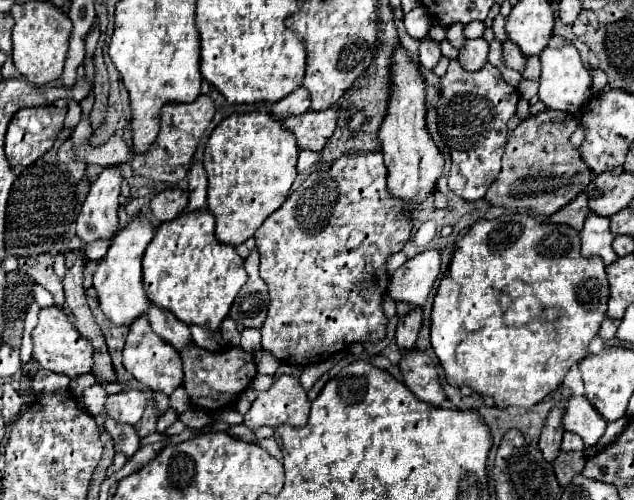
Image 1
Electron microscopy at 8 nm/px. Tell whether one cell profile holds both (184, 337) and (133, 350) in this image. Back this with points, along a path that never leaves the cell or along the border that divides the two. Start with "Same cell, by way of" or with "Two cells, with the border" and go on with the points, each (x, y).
Two cells, with the border (147, 313), (151, 328), (156, 332), (156, 335), (161, 337), (166, 343), (170, 343), (172, 347), (175, 347), (180, 352)

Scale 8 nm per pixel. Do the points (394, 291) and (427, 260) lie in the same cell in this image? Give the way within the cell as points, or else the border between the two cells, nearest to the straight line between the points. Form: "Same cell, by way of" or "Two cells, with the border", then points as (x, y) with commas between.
Same cell, by way of (400, 282)

